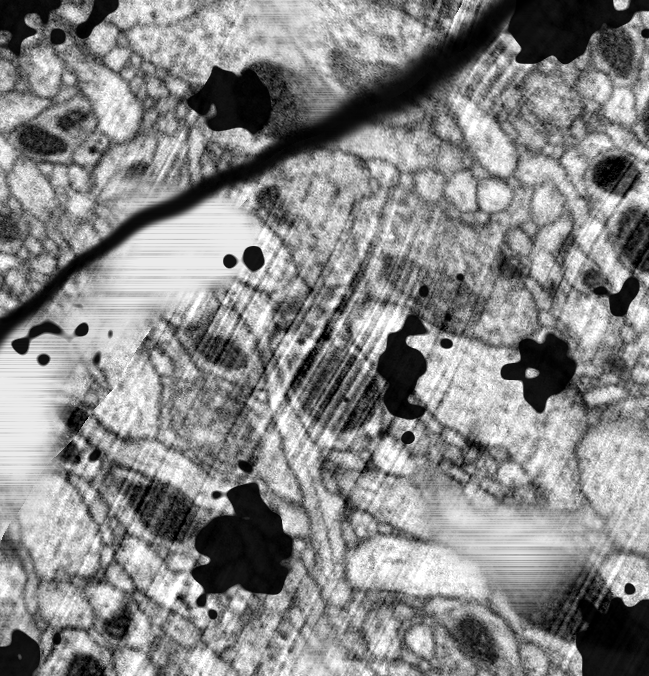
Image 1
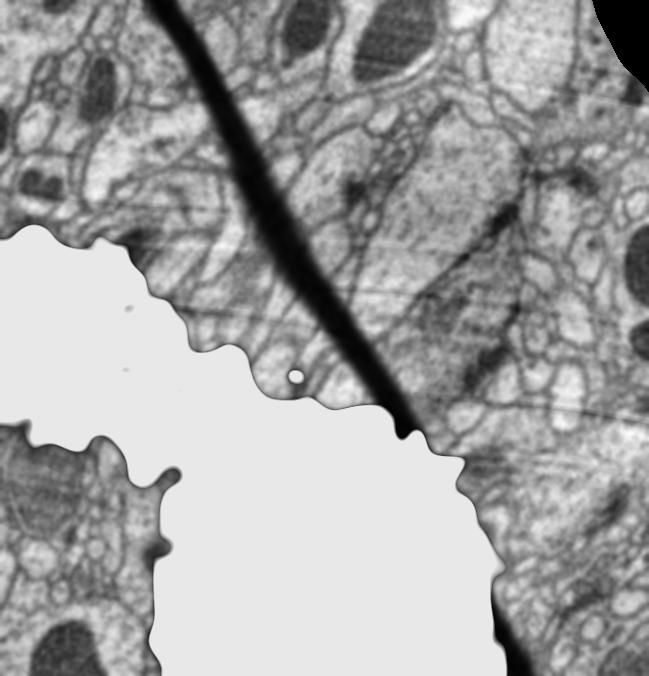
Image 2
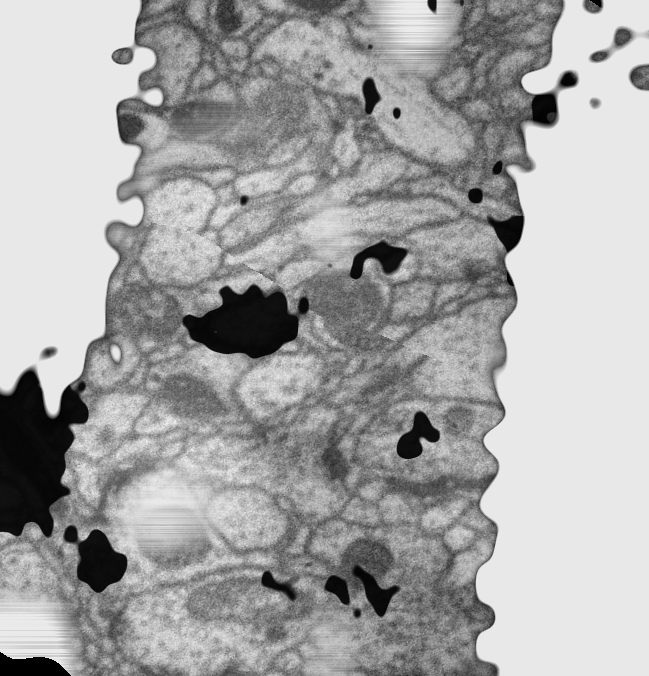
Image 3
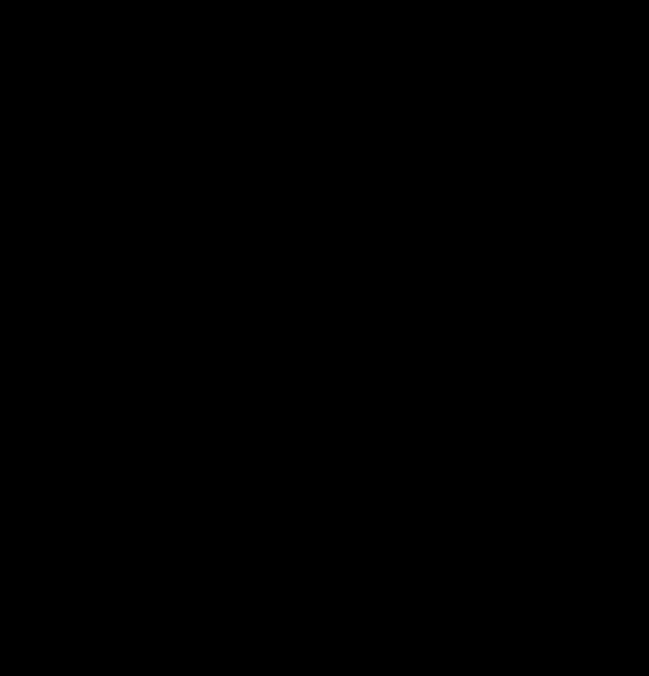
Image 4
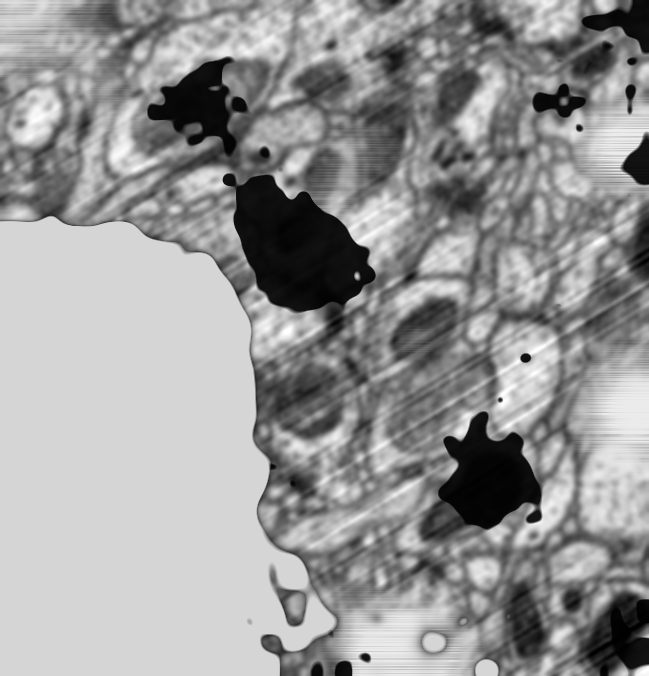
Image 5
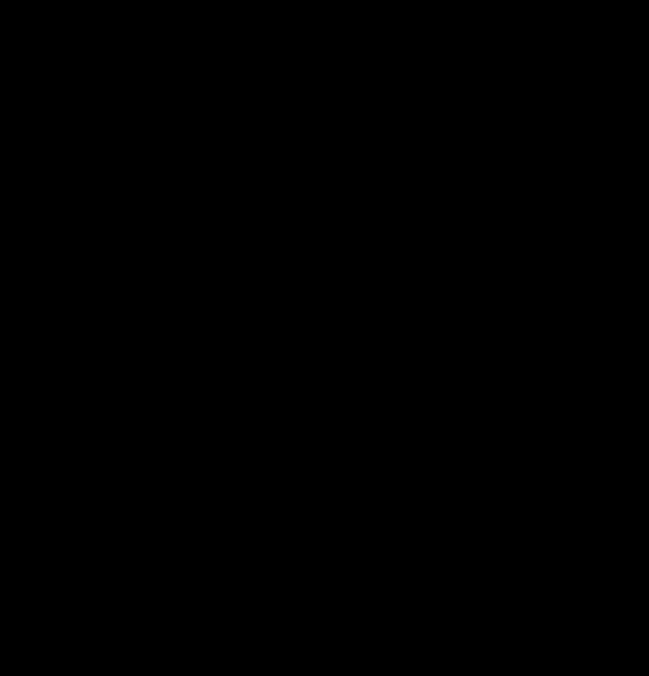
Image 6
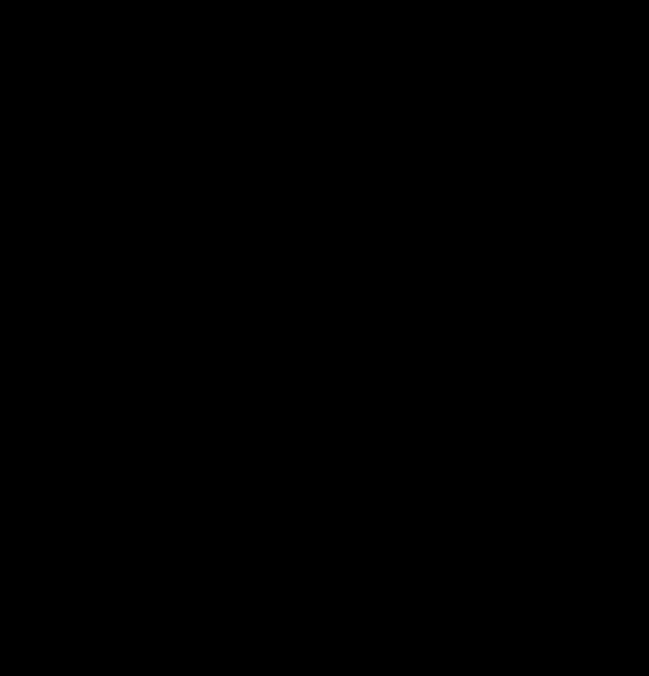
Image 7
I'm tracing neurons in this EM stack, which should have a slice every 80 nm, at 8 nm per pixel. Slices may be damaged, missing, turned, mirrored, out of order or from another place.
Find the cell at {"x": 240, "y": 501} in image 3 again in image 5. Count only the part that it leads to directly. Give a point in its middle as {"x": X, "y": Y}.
{"x": 270, "y": 138}

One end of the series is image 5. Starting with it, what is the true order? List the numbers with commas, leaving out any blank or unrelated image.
5, 1, 2, 3

